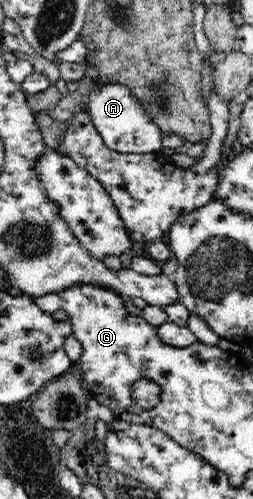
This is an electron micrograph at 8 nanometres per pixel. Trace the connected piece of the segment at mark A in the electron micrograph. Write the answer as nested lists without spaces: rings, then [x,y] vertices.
[[[106,82],[90,90],[87,95],[87,109],[99,131],[100,137],[104,139],[104,146],[117,153],[159,153],[165,135],[160,131],[153,119],[148,116],[146,108],[135,97],[130,86],[118,85],[115,82]]]

